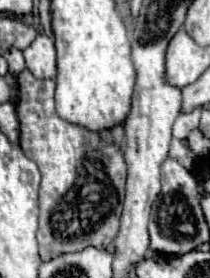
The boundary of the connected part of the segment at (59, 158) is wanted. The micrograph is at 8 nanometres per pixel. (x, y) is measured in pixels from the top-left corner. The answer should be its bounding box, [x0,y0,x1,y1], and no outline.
[16,70,126,262]

